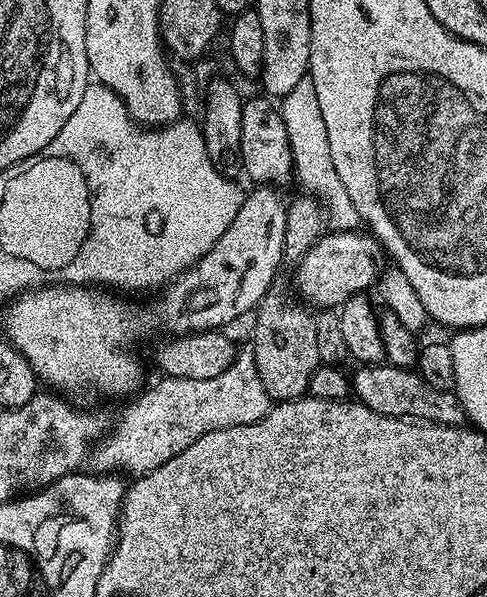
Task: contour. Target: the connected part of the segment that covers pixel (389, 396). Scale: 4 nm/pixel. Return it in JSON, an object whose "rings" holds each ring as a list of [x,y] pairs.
{"rings":[[[364,363],[359,368],[356,374],[351,374],[350,389],[355,400],[370,407],[370,411],[387,417],[415,419],[429,425],[465,424],[464,408],[455,392],[430,387],[430,383],[426,383],[426,379],[422,379],[419,372],[387,363]]]}

